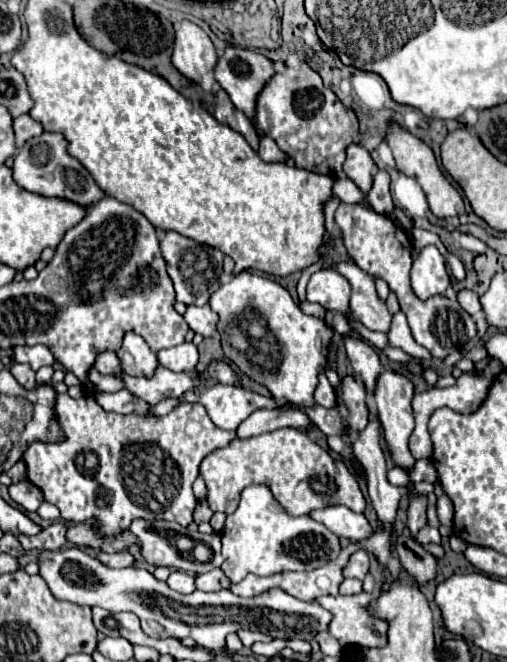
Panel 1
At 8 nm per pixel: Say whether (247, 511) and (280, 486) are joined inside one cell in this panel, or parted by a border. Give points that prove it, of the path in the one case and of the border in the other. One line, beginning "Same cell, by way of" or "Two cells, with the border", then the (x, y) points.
Two cells, with the border (227, 515), (233, 514), (236, 511), (241, 493), (247, 487), (253, 485), (268, 487), (273, 497), (276, 497), (281, 507), (291, 517), (309, 514)

